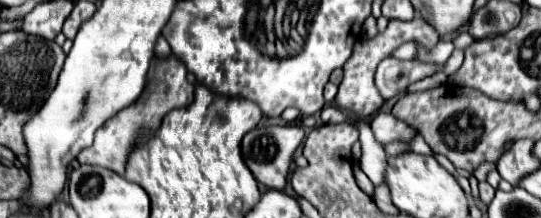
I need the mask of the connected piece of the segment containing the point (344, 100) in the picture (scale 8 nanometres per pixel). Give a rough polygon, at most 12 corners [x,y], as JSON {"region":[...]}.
{"region":[[426,21],[388,23],[358,41],[344,65],[336,107],[368,119],[384,99],[376,67],[402,43],[430,51],[438,33]]}

